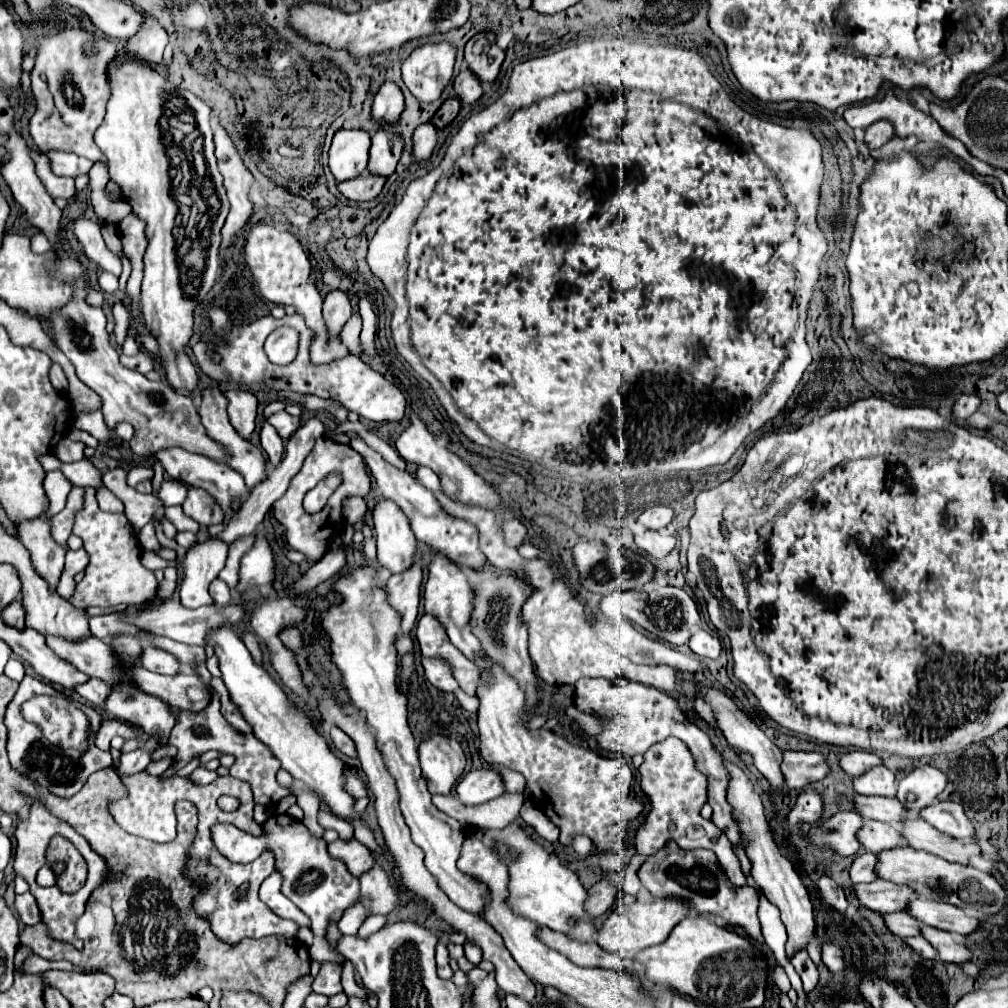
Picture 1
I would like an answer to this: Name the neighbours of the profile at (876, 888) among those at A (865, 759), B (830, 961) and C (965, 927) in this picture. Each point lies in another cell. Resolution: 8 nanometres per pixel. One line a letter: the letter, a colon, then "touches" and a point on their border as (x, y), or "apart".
A: apart
B: apart
C: touches (909, 900)

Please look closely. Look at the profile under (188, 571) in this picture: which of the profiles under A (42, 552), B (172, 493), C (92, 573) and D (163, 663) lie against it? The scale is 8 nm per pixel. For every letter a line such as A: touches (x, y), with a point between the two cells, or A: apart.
A: apart
B: apart
C: touches (143, 564)
D: apart

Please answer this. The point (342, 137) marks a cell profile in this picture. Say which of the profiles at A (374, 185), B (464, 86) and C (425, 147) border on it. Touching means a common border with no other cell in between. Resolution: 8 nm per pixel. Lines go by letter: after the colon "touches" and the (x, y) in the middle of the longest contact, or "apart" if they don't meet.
A: touches (353, 177)
B: apart
C: apart

